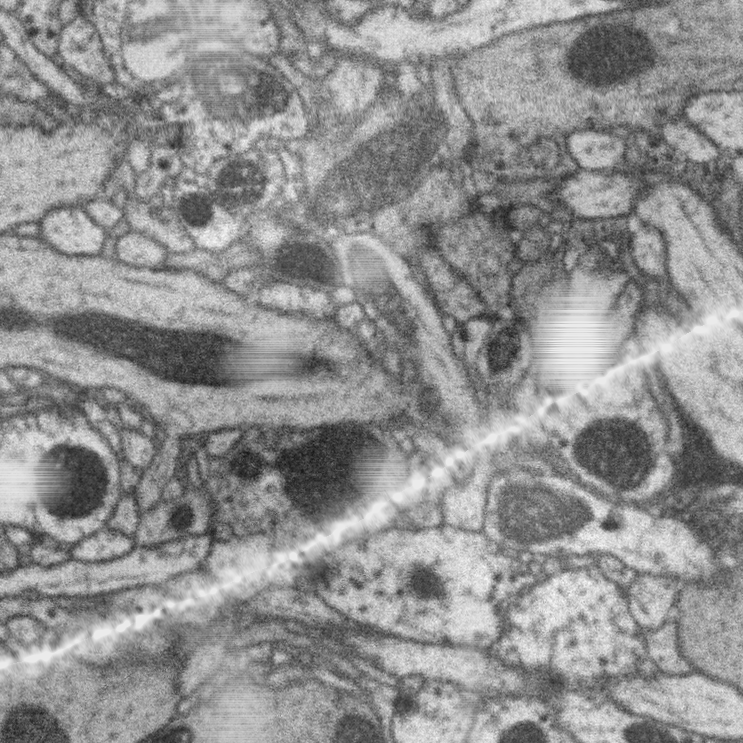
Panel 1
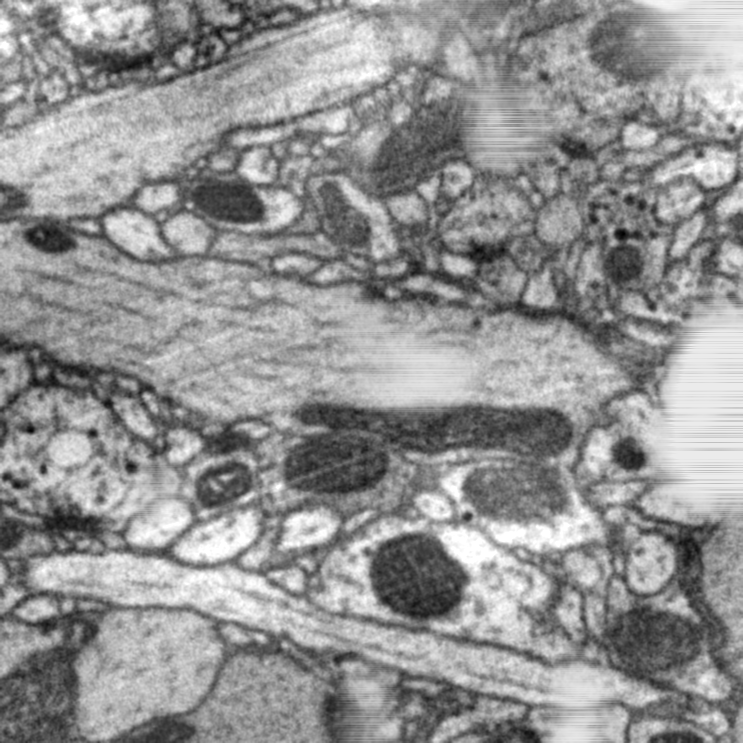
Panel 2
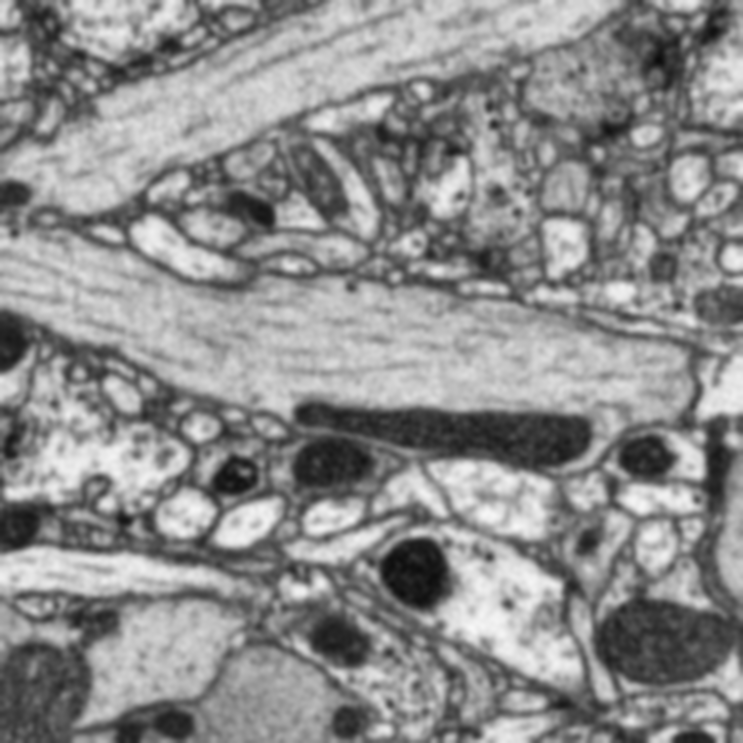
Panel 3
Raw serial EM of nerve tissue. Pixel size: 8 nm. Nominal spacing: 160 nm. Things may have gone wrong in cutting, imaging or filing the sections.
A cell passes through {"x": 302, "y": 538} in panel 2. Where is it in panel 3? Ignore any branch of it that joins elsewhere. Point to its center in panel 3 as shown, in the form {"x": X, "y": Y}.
{"x": 330, "y": 516}

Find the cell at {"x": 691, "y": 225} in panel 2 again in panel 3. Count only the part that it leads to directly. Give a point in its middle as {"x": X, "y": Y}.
{"x": 721, "y": 198}

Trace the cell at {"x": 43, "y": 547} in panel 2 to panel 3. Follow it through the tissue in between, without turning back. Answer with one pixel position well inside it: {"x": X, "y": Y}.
{"x": 20, "y": 525}

